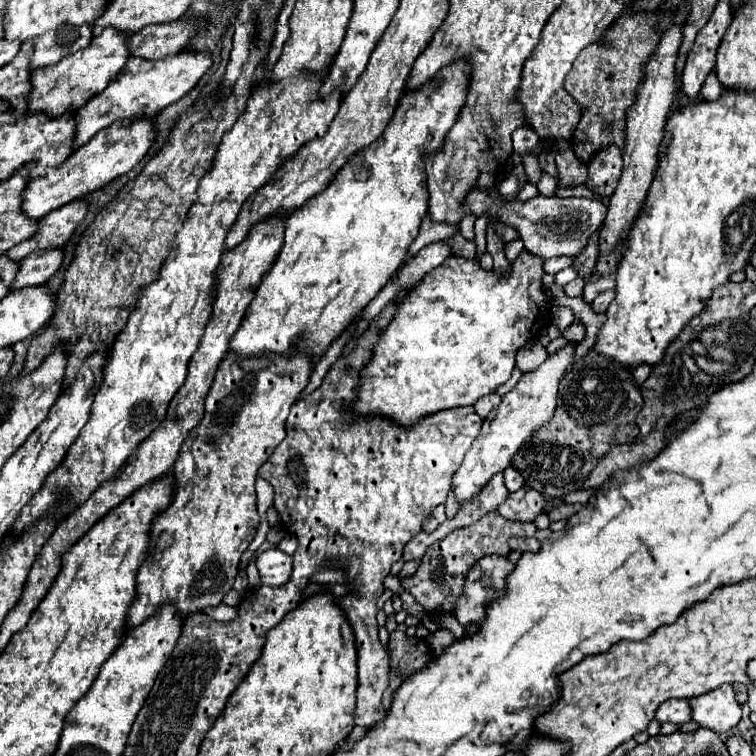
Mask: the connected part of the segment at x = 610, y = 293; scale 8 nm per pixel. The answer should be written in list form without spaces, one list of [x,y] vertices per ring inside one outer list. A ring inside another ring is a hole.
[[[607,290],[607,292],[601,292],[593,302],[593,312],[605,312],[607,306],[613,302],[613,296],[615,296],[615,290]]]

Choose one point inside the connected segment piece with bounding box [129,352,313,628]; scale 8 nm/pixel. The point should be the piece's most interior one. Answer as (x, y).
(196, 544)

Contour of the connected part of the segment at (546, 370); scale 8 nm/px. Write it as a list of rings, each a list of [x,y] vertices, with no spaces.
[[[577,342],[565,344],[559,352],[553,356],[547,356],[547,360],[537,368],[519,378],[515,388],[507,392],[501,398],[501,404],[495,406],[489,416],[483,420],[483,428],[479,436],[475,438],[473,446],[463,458],[463,464],[453,474],[453,490],[459,498],[459,502],[471,500],[473,494],[477,494],[497,472],[503,472],[509,464],[513,454],[521,448],[521,444],[543,424],[547,424],[553,418],[555,404],[557,404],[557,388],[561,378],[565,376],[565,370],[569,368],[573,356],[575,356]]]

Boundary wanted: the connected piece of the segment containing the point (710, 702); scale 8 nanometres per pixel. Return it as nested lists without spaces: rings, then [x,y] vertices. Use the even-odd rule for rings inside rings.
[[[723,684],[713,692],[695,696],[689,704],[693,714],[691,718],[717,734],[729,736],[741,720],[741,704],[735,700],[735,690],[731,684]]]

